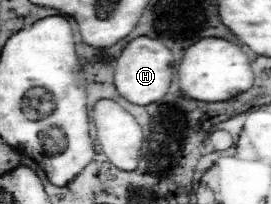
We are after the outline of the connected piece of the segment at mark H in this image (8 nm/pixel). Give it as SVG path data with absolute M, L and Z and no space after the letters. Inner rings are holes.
M139 36L135 40L131 40L121 56L117 58L117 66L115 66L115 86L119 90L119 94L123 98L127 98L133 104L151 104L161 100L171 84L173 78L173 54L169 48L165 48L165 44L161 44L155 38L149 36Z

